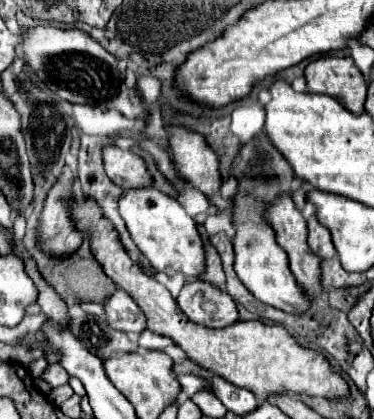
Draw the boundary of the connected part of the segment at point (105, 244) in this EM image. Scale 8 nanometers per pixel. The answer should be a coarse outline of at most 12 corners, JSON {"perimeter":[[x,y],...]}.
{"perimeter":[[93,200],[71,204],[147,328],[259,400],[349,398],[327,358],[259,320],[213,330],[129,260]]}

